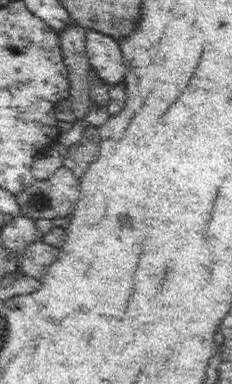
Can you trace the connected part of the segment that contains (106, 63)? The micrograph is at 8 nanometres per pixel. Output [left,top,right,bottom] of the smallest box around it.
[85,31,128,88]

